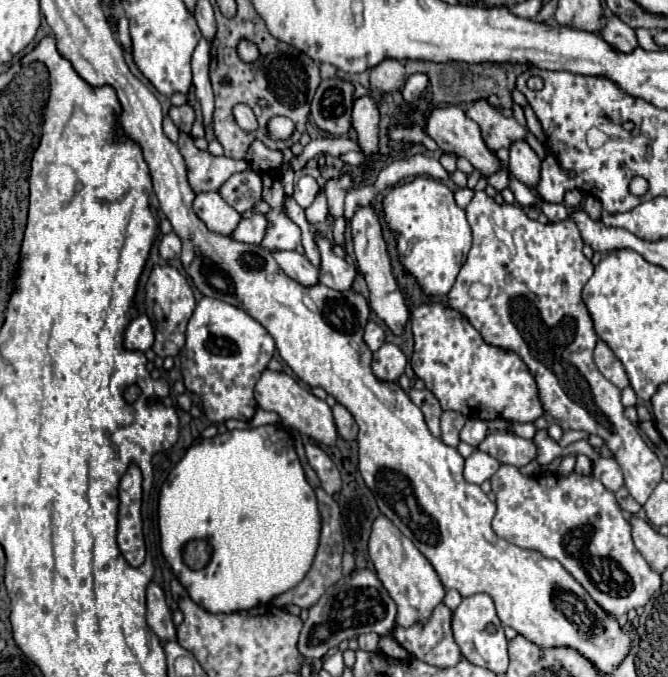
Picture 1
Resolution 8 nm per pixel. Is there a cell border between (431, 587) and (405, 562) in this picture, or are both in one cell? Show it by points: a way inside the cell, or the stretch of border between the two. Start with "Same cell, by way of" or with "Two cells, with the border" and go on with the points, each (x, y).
Same cell, by way of (421, 571)

